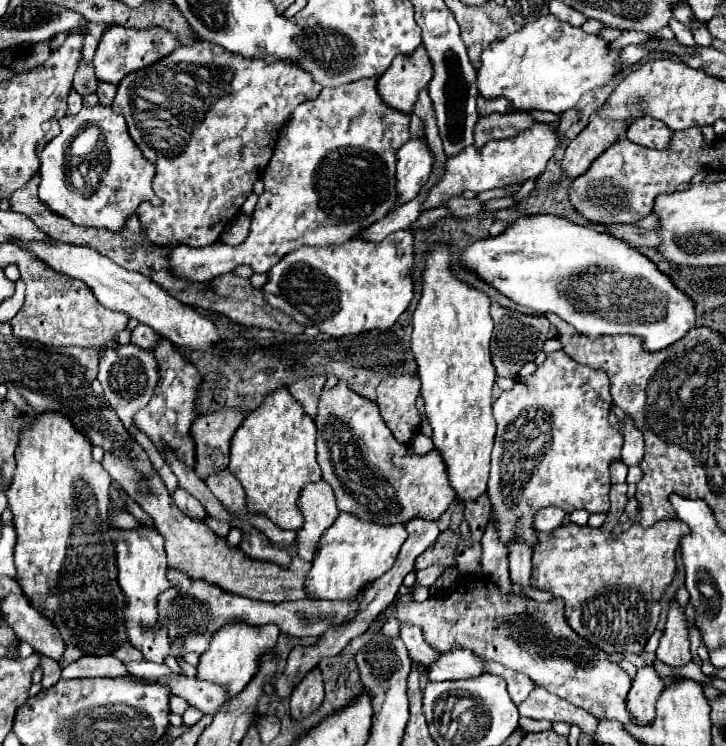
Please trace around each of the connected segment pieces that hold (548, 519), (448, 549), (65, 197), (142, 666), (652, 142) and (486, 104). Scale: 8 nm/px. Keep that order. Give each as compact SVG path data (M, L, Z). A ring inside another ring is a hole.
M549 506L535 514L535 528L539 532L553 532L555 528L559 528L563 524L563 520L565 520L565 512L561 508Z
M445 530L433 548L425 550L417 560L415 560L415 570L423 570L431 564L437 564L441 568L453 568L455 566L455 548L457 548L459 536L453 534L451 530Z
M101 104L95 108L83 108L75 116L65 116L59 120L61 134L51 140L41 152L41 184L39 198L47 206L49 212L71 220L77 226L93 226L105 228L111 232L121 232L131 214L137 212L141 202L151 202L159 206L161 200L155 196L151 182L155 176L155 166L143 156L143 152L133 144L125 118L115 114L111 108L103 108ZM87 128L99 128L99 140L93 148L85 148L85 154L75 154L73 140L85 132ZM67 154L67 168L65 168ZM79 172L85 180L85 190L77 190L71 186L69 176ZM87 194L87 196L85 196Z
M127 662L125 664L127 672L139 678L157 678L157 676L165 676L165 674L173 674L167 666L159 666L159 664L151 664L151 662Z
M643 116L641 120L635 120L631 128L627 130L627 138L635 144L663 150L669 146L669 140L673 136L673 130L669 130L661 120L653 120L651 116Z
M479 96L477 100L477 110L479 110L479 116L485 116L485 114L493 114L493 112L509 112L509 102L503 98L499 100L483 100Z

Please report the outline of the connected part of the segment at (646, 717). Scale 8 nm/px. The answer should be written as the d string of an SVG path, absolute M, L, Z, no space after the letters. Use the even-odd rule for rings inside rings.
M651 666L641 668L637 672L637 678L627 694L627 710L633 716L631 724L647 726L655 720L657 696L661 696L663 690L665 686Z

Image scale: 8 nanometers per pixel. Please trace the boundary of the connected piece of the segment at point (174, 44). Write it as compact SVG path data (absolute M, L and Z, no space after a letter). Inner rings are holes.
M113 26L103 34L97 46L97 52L93 58L95 74L101 82L109 82L117 86L129 72L149 68L149 64L155 64L157 60L161 60L161 56L167 56L175 48L179 48L179 40L177 36L173 36L173 32L165 28L135 30L135 28L125 28L125 26Z

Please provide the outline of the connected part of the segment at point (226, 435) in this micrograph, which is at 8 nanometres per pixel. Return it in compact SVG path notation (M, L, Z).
M219 410L215 414L199 416L191 428L197 444L195 472L201 480L221 472L229 464L229 442L247 414L241 410Z

